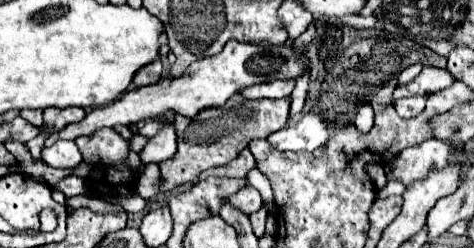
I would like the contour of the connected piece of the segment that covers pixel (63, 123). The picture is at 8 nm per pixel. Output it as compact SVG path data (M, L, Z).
M46 108L44 110L44 130L50 130L56 132L56 130L62 130L66 128L68 124L72 122L78 122L86 116L84 108Z

